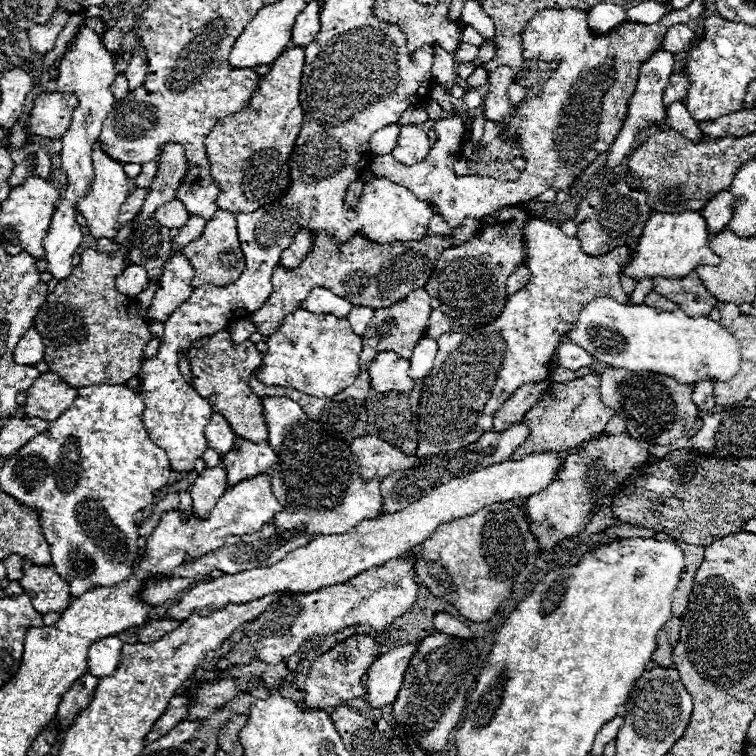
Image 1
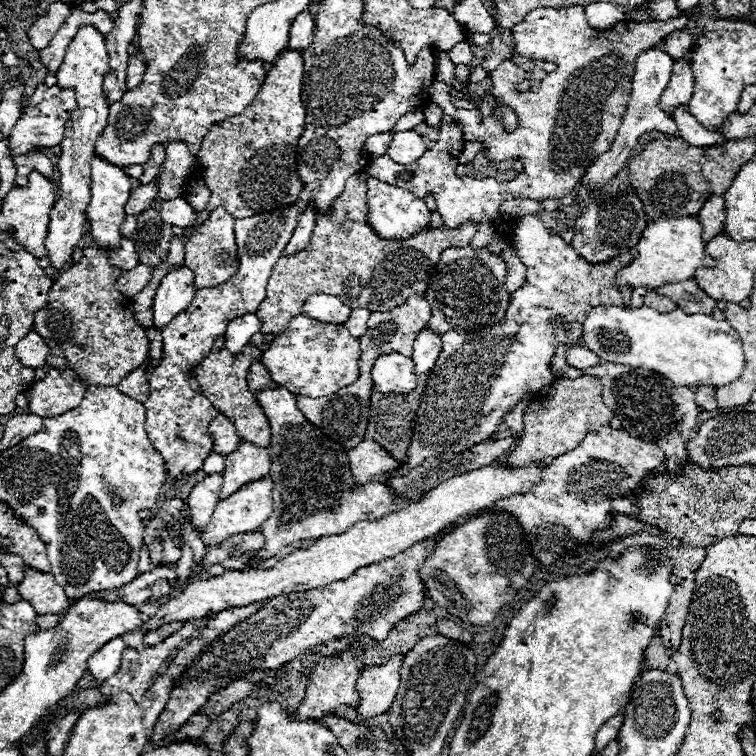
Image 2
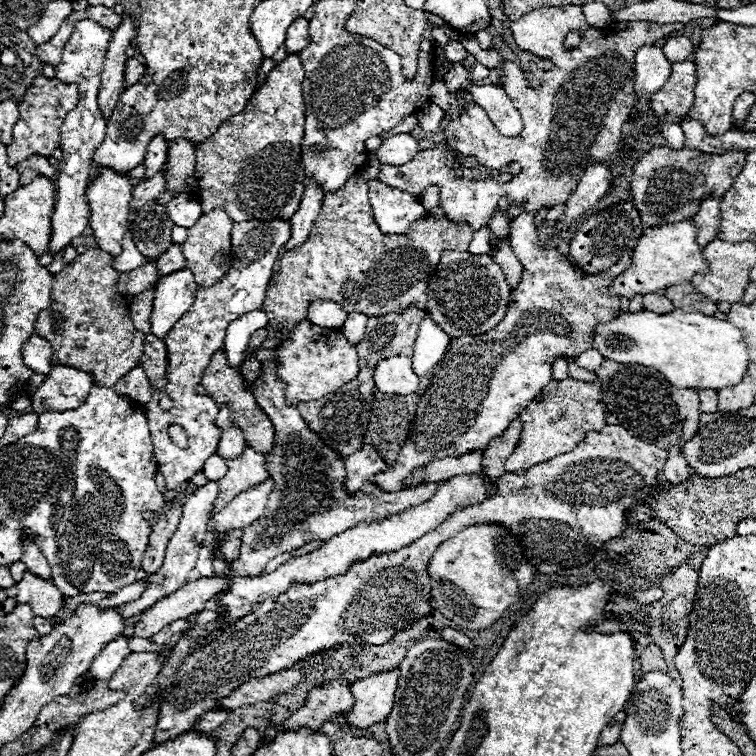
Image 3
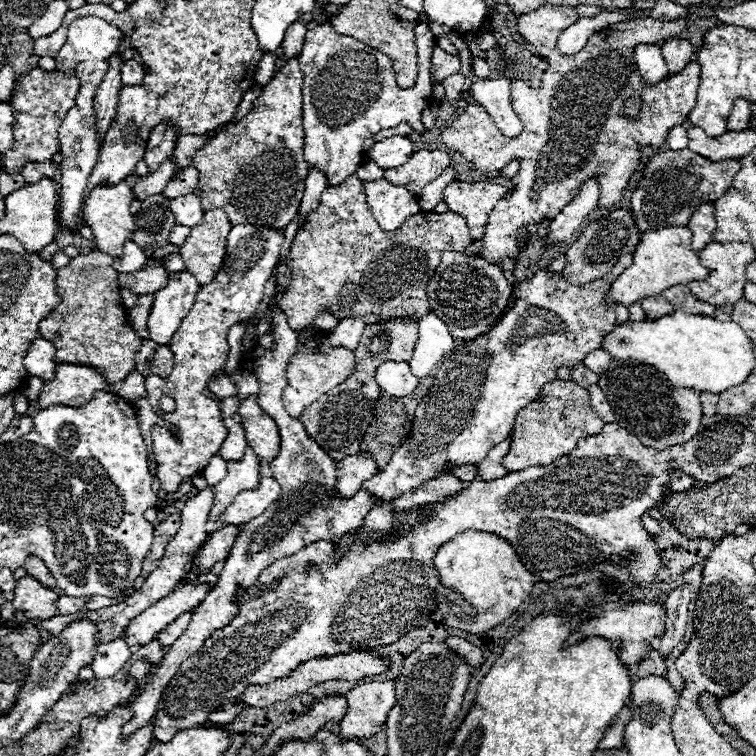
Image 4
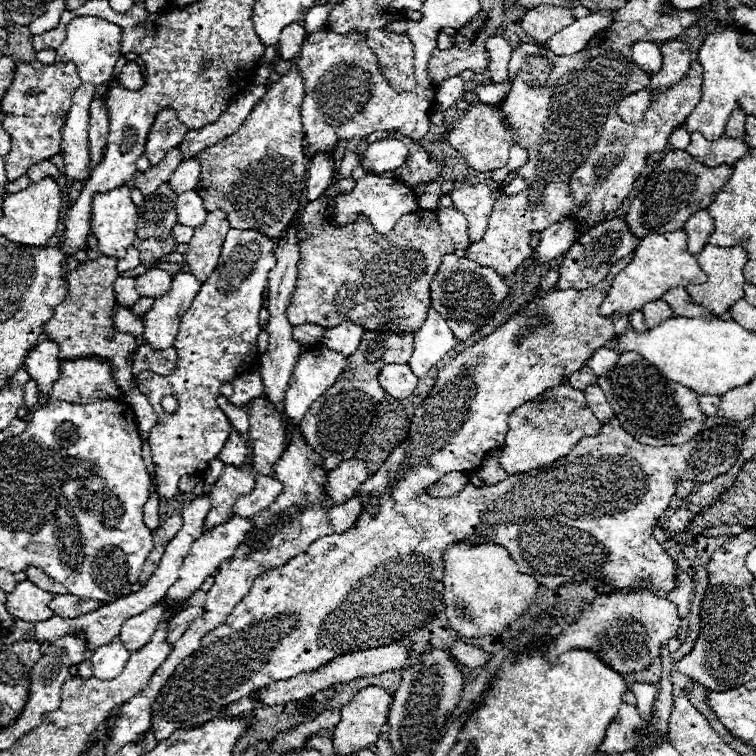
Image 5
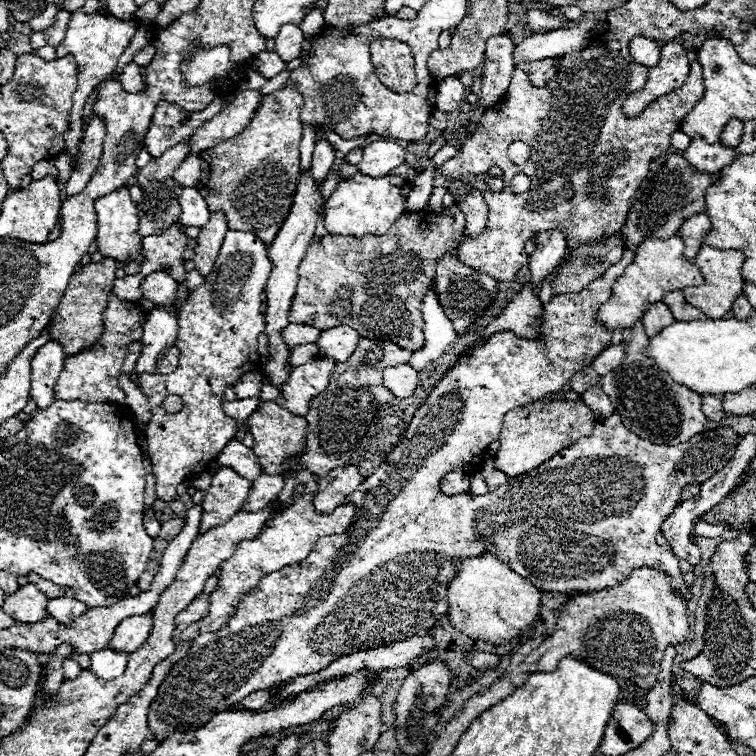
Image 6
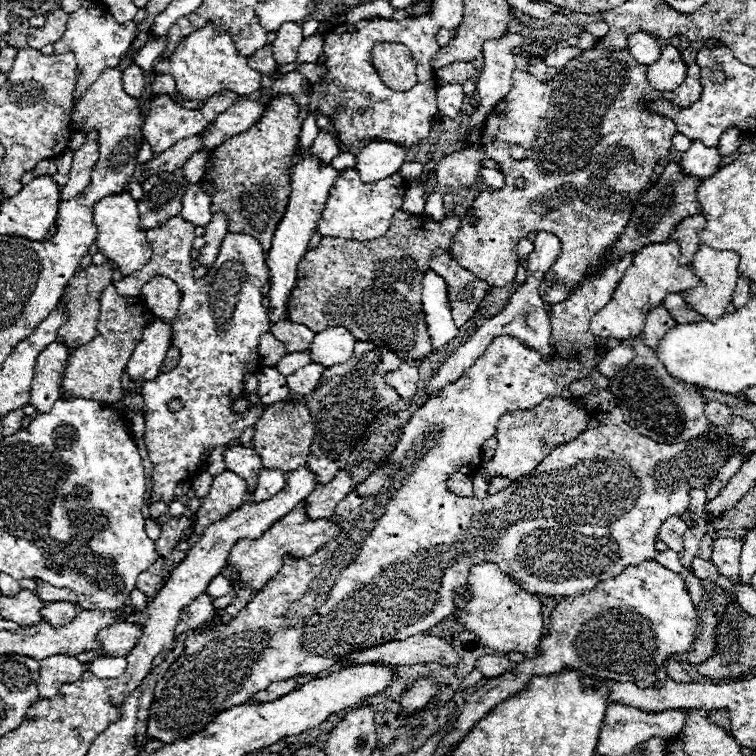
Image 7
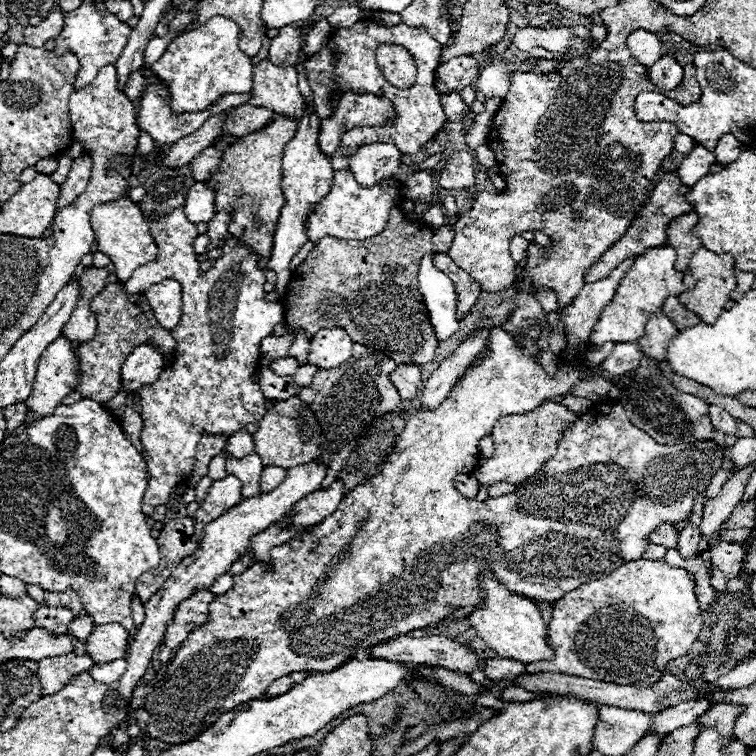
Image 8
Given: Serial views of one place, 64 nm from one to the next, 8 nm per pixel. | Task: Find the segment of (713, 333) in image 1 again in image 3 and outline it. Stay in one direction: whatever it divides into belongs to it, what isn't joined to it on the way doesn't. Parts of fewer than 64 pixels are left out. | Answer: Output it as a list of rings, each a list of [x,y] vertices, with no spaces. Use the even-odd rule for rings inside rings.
[[[642,310],[638,314],[618,314],[610,324],[598,324],[594,332],[594,348],[608,360],[620,364],[644,364],[658,368],[676,388],[714,388],[716,392],[742,382],[750,356],[740,328],[728,320],[718,320],[700,312],[674,310],[670,314],[654,314]]]

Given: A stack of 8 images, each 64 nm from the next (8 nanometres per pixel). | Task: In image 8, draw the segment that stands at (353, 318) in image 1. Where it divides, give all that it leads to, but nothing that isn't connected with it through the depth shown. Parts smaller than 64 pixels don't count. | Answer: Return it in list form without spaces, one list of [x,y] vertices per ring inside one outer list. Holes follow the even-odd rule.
[[[322,328],[312,340],[310,340],[310,356],[308,364],[318,366],[322,370],[336,368],[344,364],[352,356],[352,340],[350,336],[340,328]]]

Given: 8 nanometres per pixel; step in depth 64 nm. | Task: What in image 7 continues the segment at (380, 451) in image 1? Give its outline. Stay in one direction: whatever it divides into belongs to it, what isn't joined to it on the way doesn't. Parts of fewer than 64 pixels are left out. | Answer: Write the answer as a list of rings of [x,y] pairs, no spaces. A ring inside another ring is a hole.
[[[340,470],[334,480],[328,484],[318,484],[310,496],[306,496],[306,516],[310,520],[318,518],[330,518],[338,506],[338,502],[352,490],[352,480],[350,476]]]

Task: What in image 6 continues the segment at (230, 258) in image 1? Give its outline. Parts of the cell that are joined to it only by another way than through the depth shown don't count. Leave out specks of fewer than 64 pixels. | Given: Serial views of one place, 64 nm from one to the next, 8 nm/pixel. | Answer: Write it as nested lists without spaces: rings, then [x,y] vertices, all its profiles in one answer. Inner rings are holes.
[[[214,212],[210,216],[210,222],[202,228],[198,236],[198,246],[194,248],[194,258],[192,258],[196,270],[200,270],[204,276],[212,270],[226,232],[228,232],[226,216],[222,212]]]

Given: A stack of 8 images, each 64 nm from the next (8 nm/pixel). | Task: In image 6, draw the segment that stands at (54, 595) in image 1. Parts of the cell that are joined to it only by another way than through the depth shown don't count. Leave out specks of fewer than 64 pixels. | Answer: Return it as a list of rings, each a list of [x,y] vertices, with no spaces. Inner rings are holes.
[[[26,584],[26,586],[20,586],[14,594],[6,596],[2,604],[2,612],[14,618],[16,622],[32,624],[48,616],[46,602],[48,598],[34,584]]]

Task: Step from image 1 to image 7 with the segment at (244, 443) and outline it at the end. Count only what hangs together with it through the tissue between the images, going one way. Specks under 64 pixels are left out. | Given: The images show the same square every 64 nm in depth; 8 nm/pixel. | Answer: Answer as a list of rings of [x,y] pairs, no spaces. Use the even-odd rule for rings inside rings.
[[[222,472],[220,476],[214,476],[214,482],[210,486],[210,492],[200,500],[200,508],[196,512],[196,526],[194,534],[202,536],[204,528],[222,516],[226,516],[230,510],[240,508],[250,494],[246,494],[246,482],[234,474],[234,472]]]

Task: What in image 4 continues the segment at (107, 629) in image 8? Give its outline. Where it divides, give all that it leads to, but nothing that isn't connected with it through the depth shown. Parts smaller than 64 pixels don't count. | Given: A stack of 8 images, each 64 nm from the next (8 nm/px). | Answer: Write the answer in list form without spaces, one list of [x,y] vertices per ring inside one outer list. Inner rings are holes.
[[[204,584],[196,586],[182,586],[174,590],[170,596],[158,600],[150,608],[146,608],[140,616],[130,620],[126,626],[126,644],[136,646],[136,644],[148,644],[162,628],[166,628],[172,620],[176,620],[180,614],[194,610],[200,606],[200,602],[206,598],[210,588]]]

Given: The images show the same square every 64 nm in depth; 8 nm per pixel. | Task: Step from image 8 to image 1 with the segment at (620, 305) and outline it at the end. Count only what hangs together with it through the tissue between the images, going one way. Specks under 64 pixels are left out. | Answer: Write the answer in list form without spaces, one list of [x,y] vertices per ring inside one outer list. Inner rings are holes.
[[[700,212],[652,214],[638,240],[634,258],[624,268],[624,274],[636,282],[654,276],[682,278],[702,264],[718,264],[718,256],[708,248],[708,240],[710,234],[706,230],[706,222]]]

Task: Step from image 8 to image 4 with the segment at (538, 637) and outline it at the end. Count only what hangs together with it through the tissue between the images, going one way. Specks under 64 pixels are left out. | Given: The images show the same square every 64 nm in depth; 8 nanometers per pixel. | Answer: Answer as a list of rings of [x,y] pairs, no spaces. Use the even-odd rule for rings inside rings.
[[[466,530],[446,542],[438,550],[434,566],[440,576],[436,600],[444,622],[468,634],[482,634],[500,626],[520,608],[534,586],[534,576],[522,566],[514,548],[488,532]]]

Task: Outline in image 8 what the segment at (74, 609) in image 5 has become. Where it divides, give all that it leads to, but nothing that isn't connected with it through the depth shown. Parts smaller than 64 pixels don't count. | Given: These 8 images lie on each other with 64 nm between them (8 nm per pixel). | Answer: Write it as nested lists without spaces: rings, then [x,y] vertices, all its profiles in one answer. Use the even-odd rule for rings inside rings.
[[[40,606],[38,612],[34,612],[34,620],[40,628],[46,628],[50,636],[60,636],[62,632],[68,632],[68,626],[72,624],[74,614],[68,608]]]

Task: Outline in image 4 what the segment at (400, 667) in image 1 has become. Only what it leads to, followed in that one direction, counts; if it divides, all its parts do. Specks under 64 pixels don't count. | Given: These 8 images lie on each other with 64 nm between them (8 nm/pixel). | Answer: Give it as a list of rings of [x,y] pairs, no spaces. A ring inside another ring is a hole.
[[[366,682],[366,684],[358,684],[348,694],[348,708],[346,708],[346,716],[338,724],[340,726],[338,736],[342,736],[342,740],[372,738],[384,726],[388,712],[394,708],[394,700],[396,700],[394,682]]]

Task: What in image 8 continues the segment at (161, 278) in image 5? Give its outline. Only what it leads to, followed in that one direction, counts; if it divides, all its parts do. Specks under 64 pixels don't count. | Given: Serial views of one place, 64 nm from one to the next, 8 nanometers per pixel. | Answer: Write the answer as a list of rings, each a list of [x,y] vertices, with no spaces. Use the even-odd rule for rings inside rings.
[[[162,280],[160,284],[150,286],[146,292],[146,298],[154,310],[156,320],[166,328],[172,330],[180,322],[182,312],[182,288],[176,280]]]

